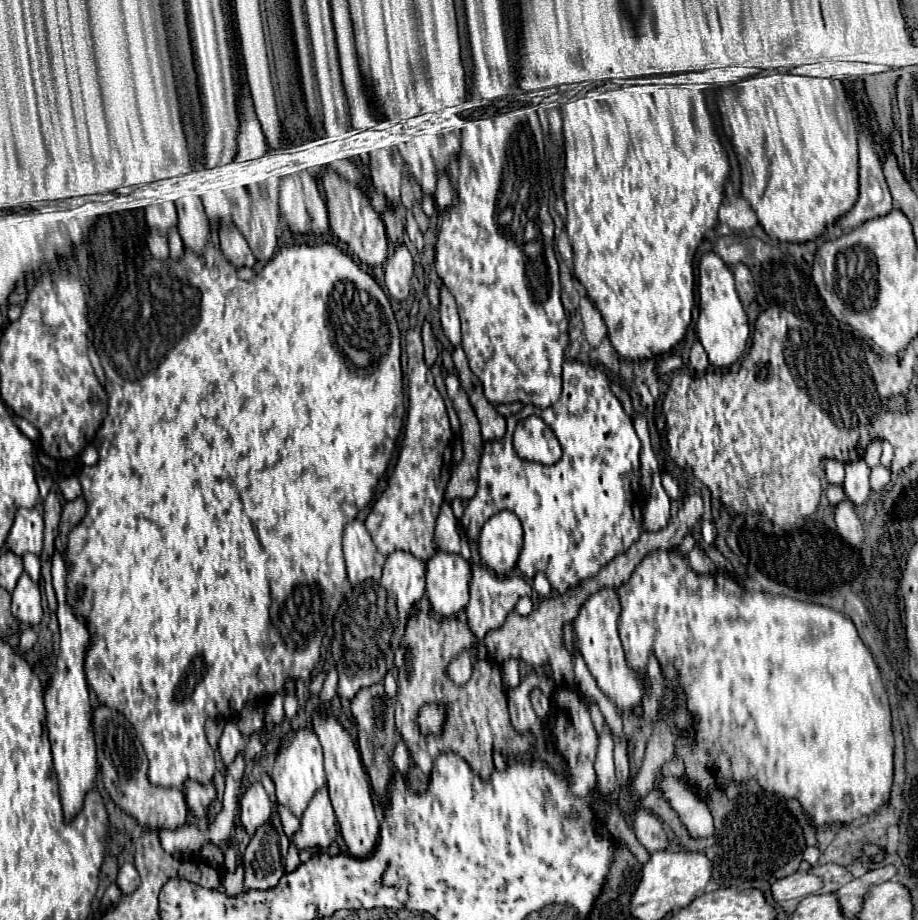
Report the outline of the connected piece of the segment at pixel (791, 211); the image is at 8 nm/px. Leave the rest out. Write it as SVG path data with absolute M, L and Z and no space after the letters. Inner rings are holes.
M773 72L773 74L761 74L761 76L753 76L753 78L743 80L743 82L737 84L737 90L739 92L737 92L735 104L731 104L731 100L729 100L725 114L727 114L729 128L731 128L731 140L733 140L737 156L739 156L739 164L741 164L741 194L743 194L743 198L755 210L755 214L759 218L759 224L763 226L763 230L767 232L769 238L779 240L779 242L797 242L797 244L815 240L829 226L839 222L839 218L855 206L857 194L859 194L859 188L857 188L857 176L859 176L857 118L853 116L853 108L851 108L851 102L849 102L849 96L845 92L843 82L835 80L835 78L807 78L807 76L793 76L793 74L787 74L787 72ZM739 106L745 110L745 116L747 116L747 122L743 124L743 128L735 124L735 108L739 108Z

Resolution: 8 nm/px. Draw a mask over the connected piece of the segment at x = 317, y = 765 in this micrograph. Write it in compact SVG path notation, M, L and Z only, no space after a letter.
M297 730L289 746L285 746L275 760L275 768L271 772L271 780L275 782L275 796L279 804L285 804L297 818L307 808L309 800L315 796L317 790L325 786L325 772L323 772L323 752L321 744L311 730Z

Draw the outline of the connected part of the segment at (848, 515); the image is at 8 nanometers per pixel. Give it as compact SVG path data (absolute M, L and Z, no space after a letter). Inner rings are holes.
M847 500L837 504L835 524L837 524L837 532L843 536L843 540L849 542L855 550L861 550L861 546L865 542L865 532L863 532L863 526L861 526L853 506Z

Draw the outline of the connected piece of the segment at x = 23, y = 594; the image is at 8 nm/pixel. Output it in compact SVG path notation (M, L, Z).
M27 572L21 574L11 596L13 596L13 604L11 604L13 616L17 616L17 620L21 620L23 624L29 624L29 626L39 624L39 620L43 616L41 592L39 592L39 586L29 578Z

